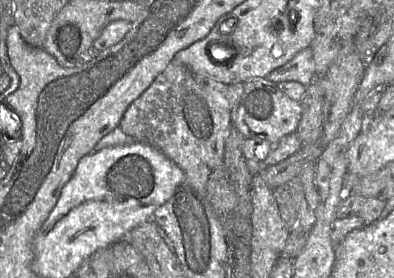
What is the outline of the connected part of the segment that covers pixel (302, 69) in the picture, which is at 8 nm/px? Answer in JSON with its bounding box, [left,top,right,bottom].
[267,49,316,87]

